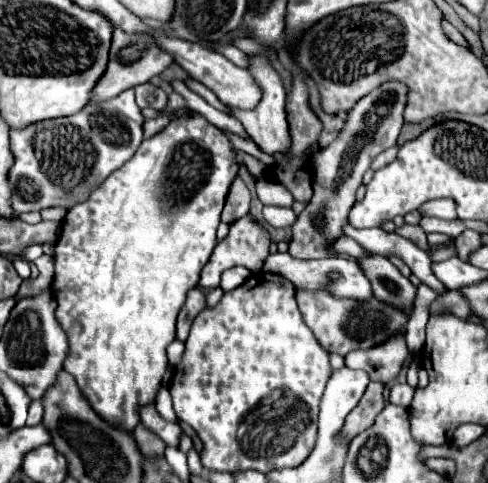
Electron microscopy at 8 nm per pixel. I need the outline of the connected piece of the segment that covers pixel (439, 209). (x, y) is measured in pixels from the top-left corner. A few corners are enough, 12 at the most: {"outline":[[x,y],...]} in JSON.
{"outline":[[438,198],[422,204],[422,216],[456,220],[456,202]]}

